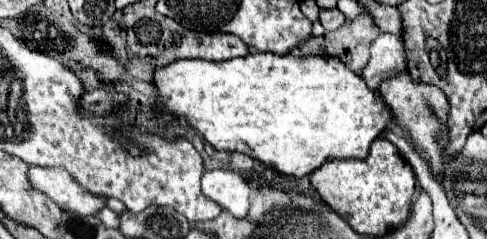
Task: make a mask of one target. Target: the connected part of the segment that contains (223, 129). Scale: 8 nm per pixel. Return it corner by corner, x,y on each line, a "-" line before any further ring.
249,53
245,57
227,61
183,59
155,71
157,99
163,103
165,115
161,121
169,121
175,115
183,115
185,121
199,129
199,133
217,151
239,151
253,159
267,163
281,175
305,177
331,159
365,159
371,143
389,129
393,119
391,109
369,89
359,73
353,73
339,57
315,55
273,55
273,53

